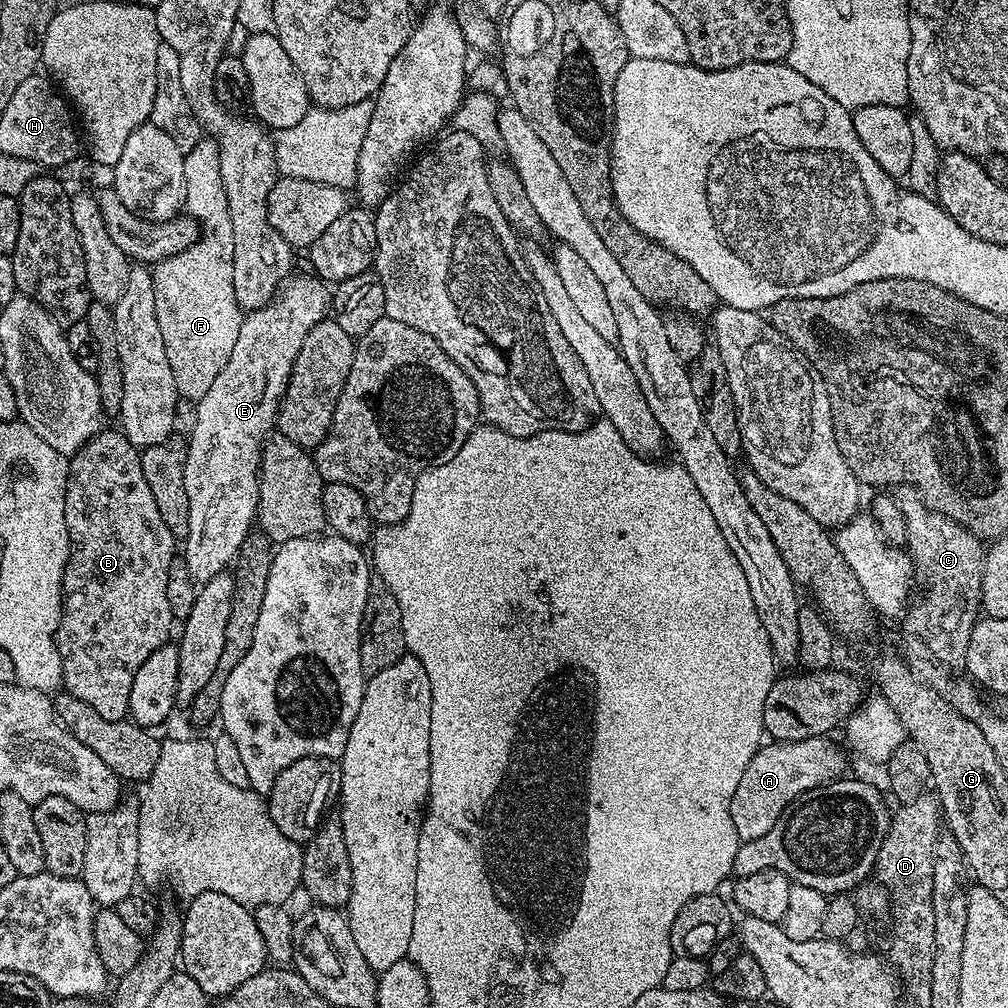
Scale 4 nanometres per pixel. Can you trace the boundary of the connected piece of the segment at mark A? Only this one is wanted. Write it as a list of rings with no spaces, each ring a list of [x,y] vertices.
[[[811,736],[794,742],[781,740],[765,743],[756,751],[730,802],[730,818],[734,818],[734,830],[738,830],[741,841],[762,838],[802,793],[845,775],[844,752],[830,741],[828,736]]]

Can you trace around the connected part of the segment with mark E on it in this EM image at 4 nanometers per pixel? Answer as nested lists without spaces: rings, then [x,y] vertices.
[[[293,274],[281,284],[270,303],[261,308],[253,308],[240,321],[238,338],[234,341],[234,351],[230,358],[226,358],[226,366],[218,373],[218,378],[214,378],[214,386],[202,394],[202,398],[195,401],[196,421],[192,424],[192,433],[187,433],[188,453],[186,454],[186,498],[190,506],[190,530],[188,535],[182,540],[182,558],[186,562],[186,570],[190,570],[190,578],[196,581],[197,585],[205,584],[214,574],[225,571],[235,561],[240,554],[242,542],[253,531],[256,518],[256,503],[258,502],[258,490],[260,489],[260,452],[264,449],[264,442],[276,426],[276,415],[280,409],[280,399],[284,397],[284,391],[290,378],[290,370],[294,366],[294,358],[298,358],[298,350],[302,350],[302,342],[306,342],[306,334],[318,326],[330,312],[330,288],[325,281],[315,274],[299,276]]]

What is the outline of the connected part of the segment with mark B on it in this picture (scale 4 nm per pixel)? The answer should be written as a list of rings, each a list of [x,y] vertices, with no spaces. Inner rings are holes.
[[[102,430],[94,438],[90,438],[68,460],[68,482],[66,488],[66,524],[68,528],[68,564],[64,571],[64,590],[62,593],[62,613],[60,626],[56,631],[56,645],[62,658],[62,685],[63,691],[70,693],[74,698],[87,702],[106,722],[118,722],[129,719],[130,686],[134,686],[134,674],[138,674],[138,666],[154,654],[164,644],[169,643],[174,625],[174,617],[170,610],[170,601],[166,599],[166,574],[170,570],[170,562],[177,555],[177,537],[166,530],[166,522],[162,522],[162,514],[158,514],[158,506],[154,503],[154,494],[150,494],[150,485],[146,483],[146,474],[142,474],[140,461],[141,449],[135,448],[123,431],[108,432]]]

